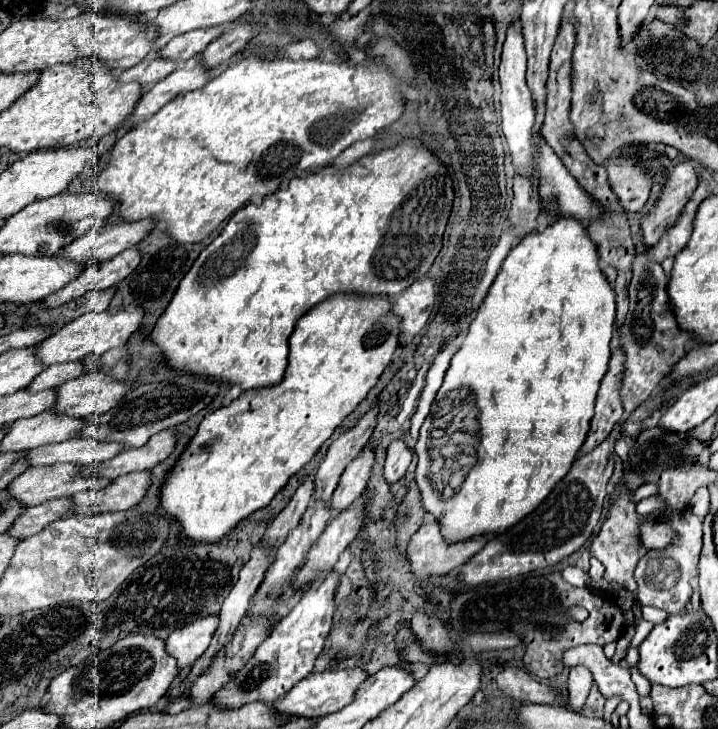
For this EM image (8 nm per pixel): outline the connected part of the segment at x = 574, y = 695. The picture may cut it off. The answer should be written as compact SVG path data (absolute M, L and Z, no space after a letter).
M575 666L569 672L569 710L581 712L585 706L585 700L589 696L593 684L593 676L585 666Z

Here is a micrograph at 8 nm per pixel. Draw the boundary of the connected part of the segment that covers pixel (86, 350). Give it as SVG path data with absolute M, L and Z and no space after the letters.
M129 306L129 308L107 308L105 312L89 312L83 314L71 322L67 322L63 328L59 328L55 334L45 338L41 344L35 346L35 356L43 366L63 364L63 362L75 362L85 358L87 354L103 354L111 348L125 346L127 338L139 328L143 318L143 310Z

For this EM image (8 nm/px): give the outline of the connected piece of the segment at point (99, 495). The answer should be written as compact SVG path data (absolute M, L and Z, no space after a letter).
M131 472L117 480L113 480L103 490L85 490L75 494L73 500L73 514L91 516L99 512L119 512L129 510L145 496L149 486L149 472Z

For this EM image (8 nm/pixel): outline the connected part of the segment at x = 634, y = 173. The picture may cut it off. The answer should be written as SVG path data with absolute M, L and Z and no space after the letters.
M613 156L607 162L607 178L625 212L641 212L651 190L651 178L641 170L641 164Z

